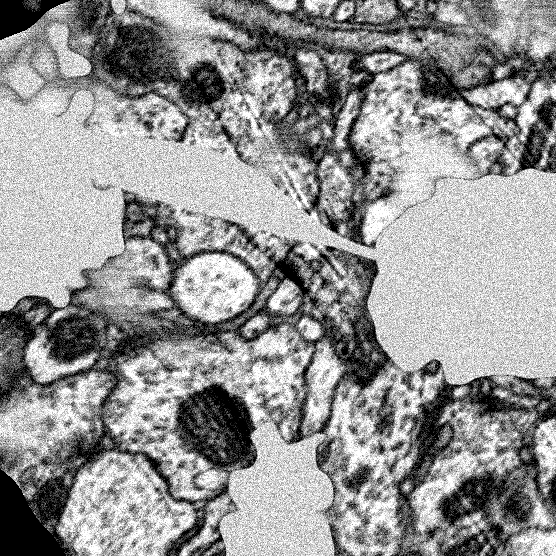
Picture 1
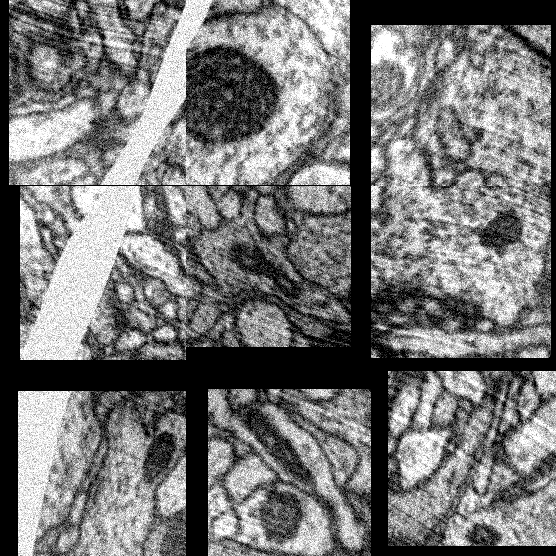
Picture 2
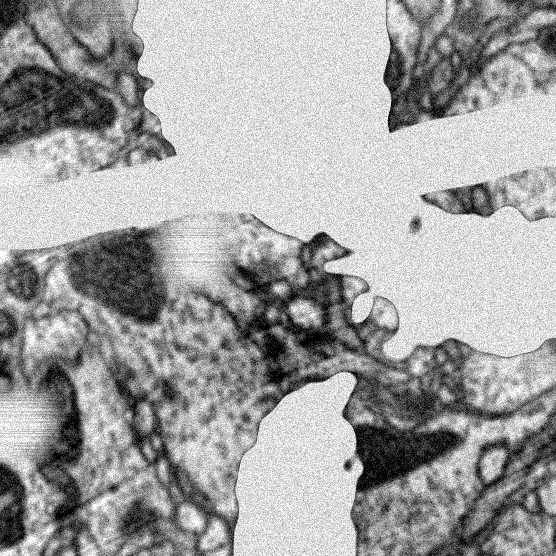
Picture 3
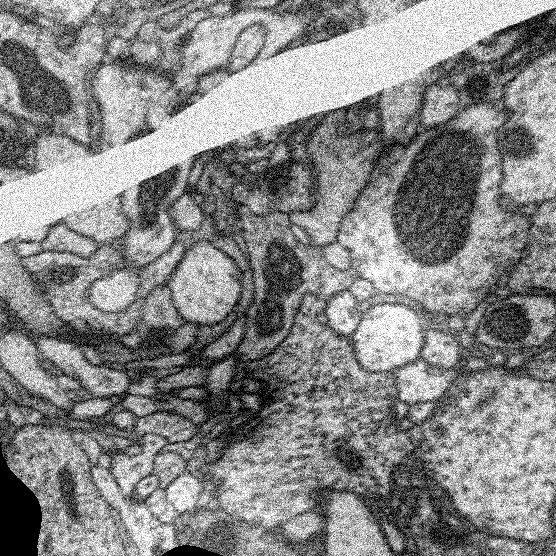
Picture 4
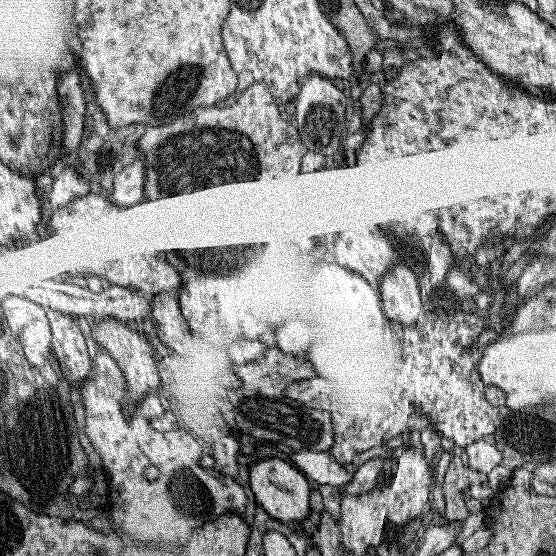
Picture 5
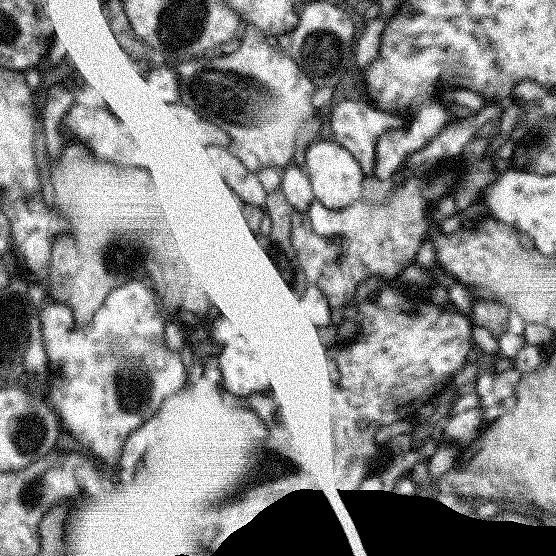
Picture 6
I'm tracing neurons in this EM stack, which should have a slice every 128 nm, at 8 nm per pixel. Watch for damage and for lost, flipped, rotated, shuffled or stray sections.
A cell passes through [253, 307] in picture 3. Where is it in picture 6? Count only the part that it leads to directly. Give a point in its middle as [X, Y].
[223, 167]

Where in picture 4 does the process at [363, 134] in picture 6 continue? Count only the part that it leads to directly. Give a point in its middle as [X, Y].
[441, 349]

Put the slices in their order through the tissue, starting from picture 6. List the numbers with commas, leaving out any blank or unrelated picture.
6, 5, 4, 2, 1, 3

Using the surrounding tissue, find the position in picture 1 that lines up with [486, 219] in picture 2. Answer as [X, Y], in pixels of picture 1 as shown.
[207, 104]

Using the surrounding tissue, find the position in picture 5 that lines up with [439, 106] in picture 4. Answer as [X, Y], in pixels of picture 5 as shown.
[117, 194]

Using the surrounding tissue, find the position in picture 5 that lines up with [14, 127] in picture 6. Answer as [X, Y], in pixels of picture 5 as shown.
[37, 227]

